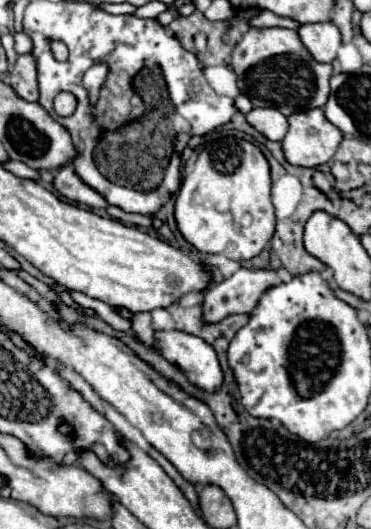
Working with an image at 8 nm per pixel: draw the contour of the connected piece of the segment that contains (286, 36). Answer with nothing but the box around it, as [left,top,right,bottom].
[231,27,333,117]

